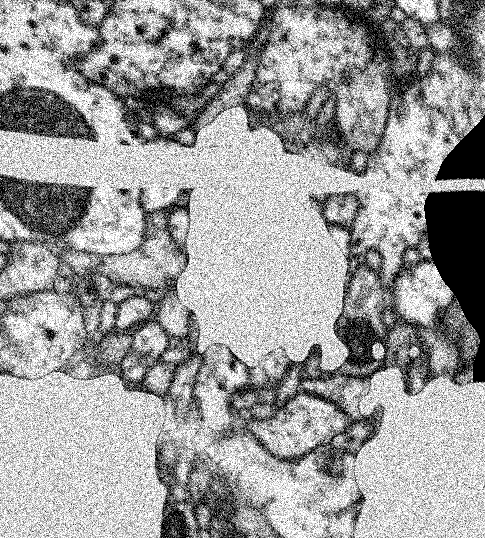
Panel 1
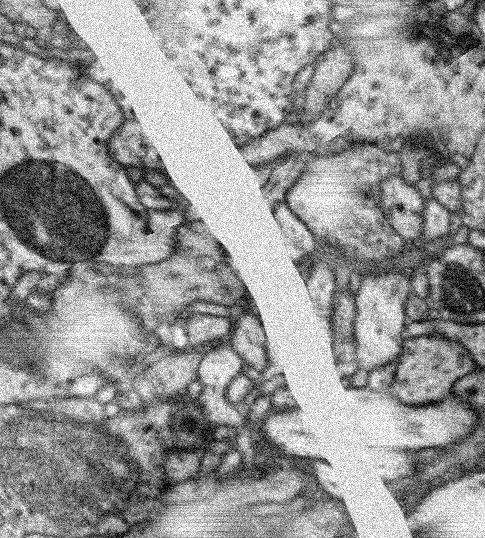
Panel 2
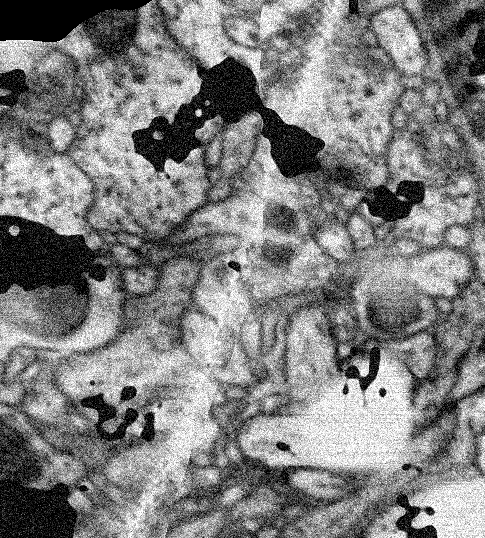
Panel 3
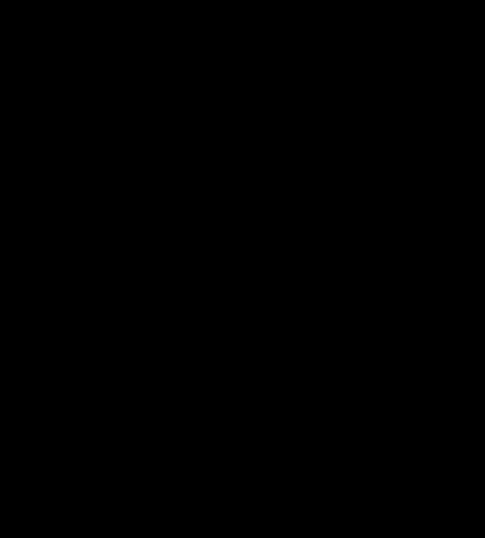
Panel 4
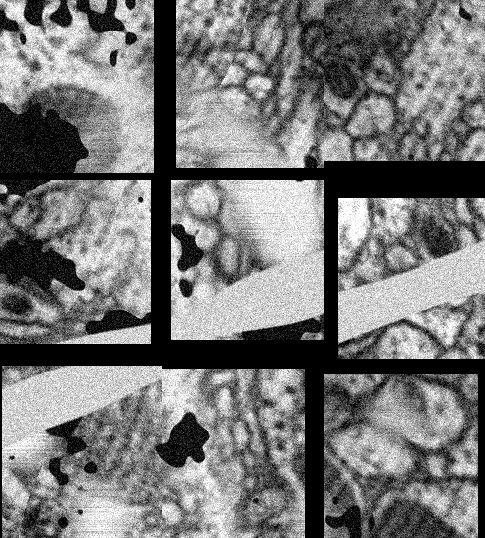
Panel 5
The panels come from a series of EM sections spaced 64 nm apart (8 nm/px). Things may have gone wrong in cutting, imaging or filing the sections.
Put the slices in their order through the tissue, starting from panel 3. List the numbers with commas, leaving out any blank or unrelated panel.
3, 2, 1, 5

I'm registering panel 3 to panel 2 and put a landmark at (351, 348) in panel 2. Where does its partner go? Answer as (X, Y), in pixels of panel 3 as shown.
(287, 377)

